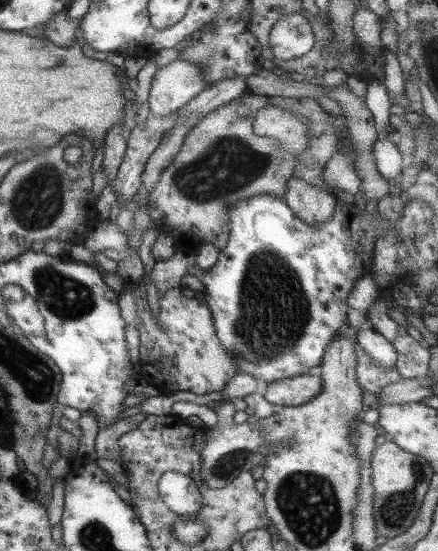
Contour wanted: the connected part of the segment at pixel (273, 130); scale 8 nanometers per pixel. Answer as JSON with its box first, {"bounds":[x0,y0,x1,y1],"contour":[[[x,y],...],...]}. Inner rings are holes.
{"bounds":[252,106,306,154],"contour":[[[265,106],[257,112],[252,123],[252,132],[265,138],[273,138],[290,154],[306,150],[306,125],[293,114],[275,106]]]}

